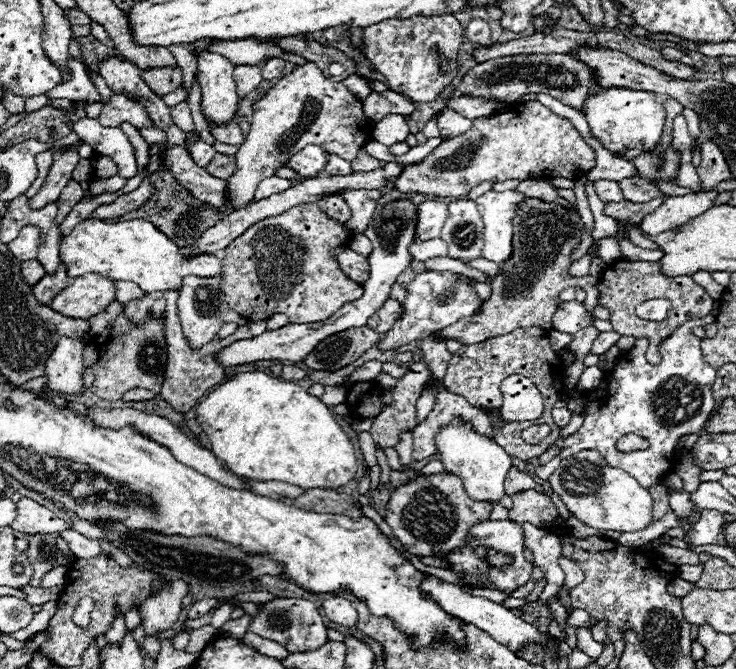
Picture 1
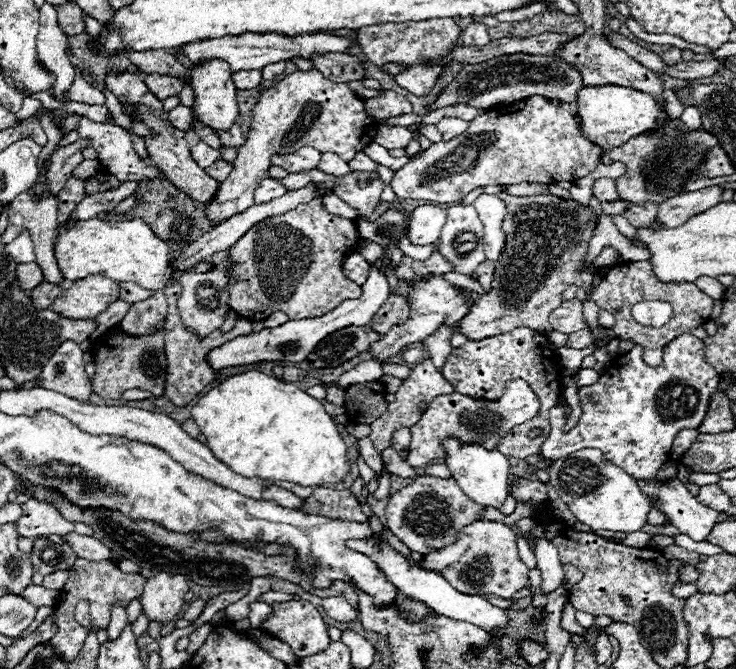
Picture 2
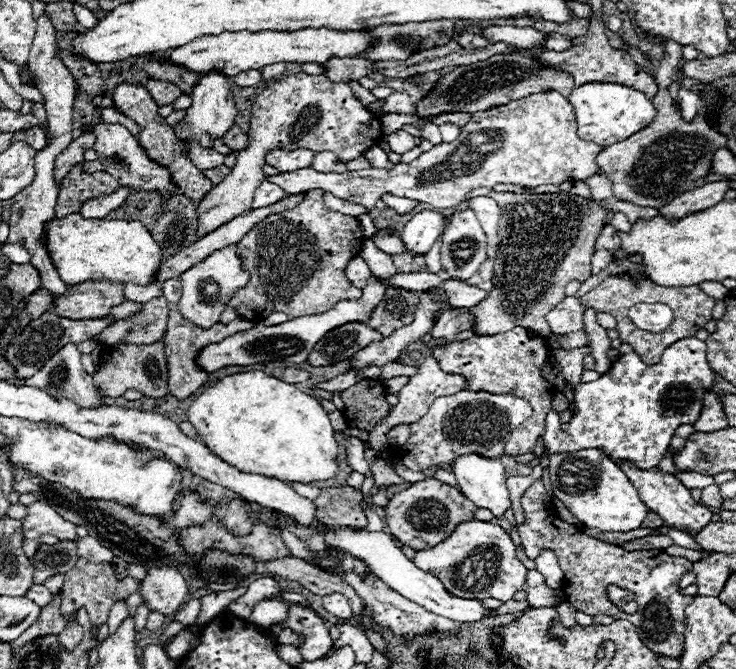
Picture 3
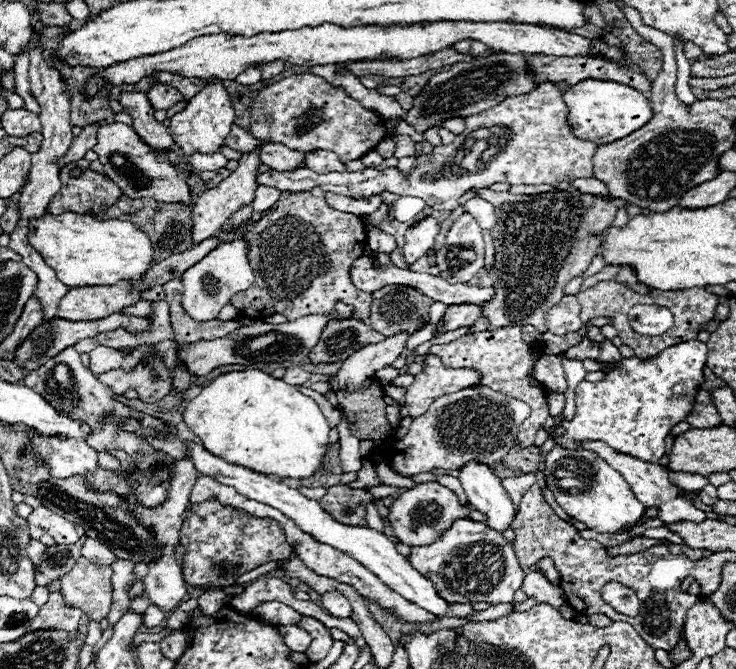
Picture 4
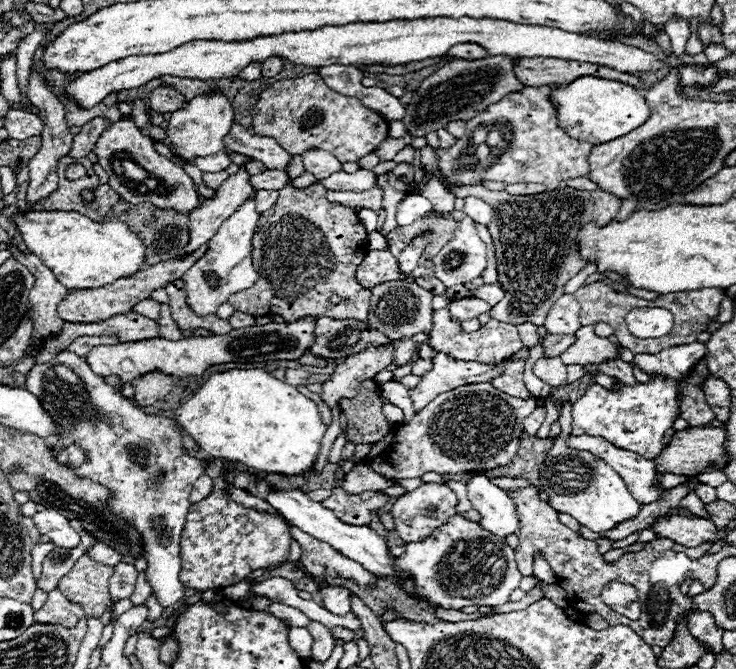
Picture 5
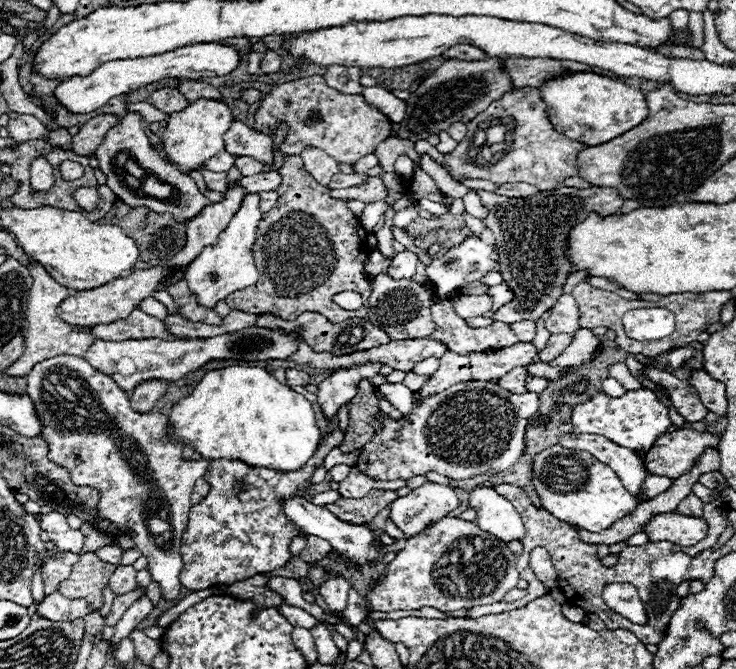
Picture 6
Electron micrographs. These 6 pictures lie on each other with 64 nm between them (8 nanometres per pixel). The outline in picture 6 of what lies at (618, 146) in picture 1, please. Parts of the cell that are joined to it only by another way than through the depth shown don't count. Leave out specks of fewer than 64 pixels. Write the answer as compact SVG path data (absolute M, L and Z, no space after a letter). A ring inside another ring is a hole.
M574 72L552 78L540 86L540 96L546 102L556 132L562 132L564 136L586 146L604 144L638 126L648 116L646 98L640 90L622 80L594 72Z

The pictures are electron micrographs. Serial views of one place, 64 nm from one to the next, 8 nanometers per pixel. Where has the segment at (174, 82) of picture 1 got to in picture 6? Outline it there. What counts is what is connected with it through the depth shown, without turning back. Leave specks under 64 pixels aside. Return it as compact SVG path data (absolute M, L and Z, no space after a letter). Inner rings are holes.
M160 88L156 90L150 100L148 100L154 108L162 110L164 114L170 114L170 112L180 112L184 110L190 102L176 90L176 88Z

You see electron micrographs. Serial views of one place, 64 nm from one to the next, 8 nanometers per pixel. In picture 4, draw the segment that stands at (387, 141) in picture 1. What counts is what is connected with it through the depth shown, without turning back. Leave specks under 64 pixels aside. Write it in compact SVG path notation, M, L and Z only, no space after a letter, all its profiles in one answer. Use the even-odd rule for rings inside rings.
M394 136L396 138L396 152L394 152L394 156L396 158L404 158L404 156L414 156L414 152L416 152L416 144L412 142L412 138L410 136Z

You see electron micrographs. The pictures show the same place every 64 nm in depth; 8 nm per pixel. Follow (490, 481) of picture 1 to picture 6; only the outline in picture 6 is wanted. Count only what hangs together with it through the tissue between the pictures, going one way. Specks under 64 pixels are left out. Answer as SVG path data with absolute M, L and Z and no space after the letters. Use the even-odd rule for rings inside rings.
M484 484L476 486L470 492L470 506L476 510L476 524L486 532L492 532L498 540L522 540L526 534L524 522L512 502L494 492L494 488L486 488Z

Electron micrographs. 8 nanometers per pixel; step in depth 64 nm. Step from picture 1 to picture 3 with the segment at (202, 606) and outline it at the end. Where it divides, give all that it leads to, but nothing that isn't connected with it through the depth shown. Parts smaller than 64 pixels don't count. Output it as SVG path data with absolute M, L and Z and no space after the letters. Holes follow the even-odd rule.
M188 600L176 614L174 614L174 622L180 622L184 628L192 626L198 618L198 612L200 612L200 602L198 600Z

